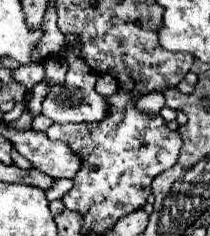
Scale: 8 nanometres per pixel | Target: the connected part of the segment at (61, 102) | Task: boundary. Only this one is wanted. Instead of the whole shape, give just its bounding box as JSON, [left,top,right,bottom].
[42,47,108,123]

